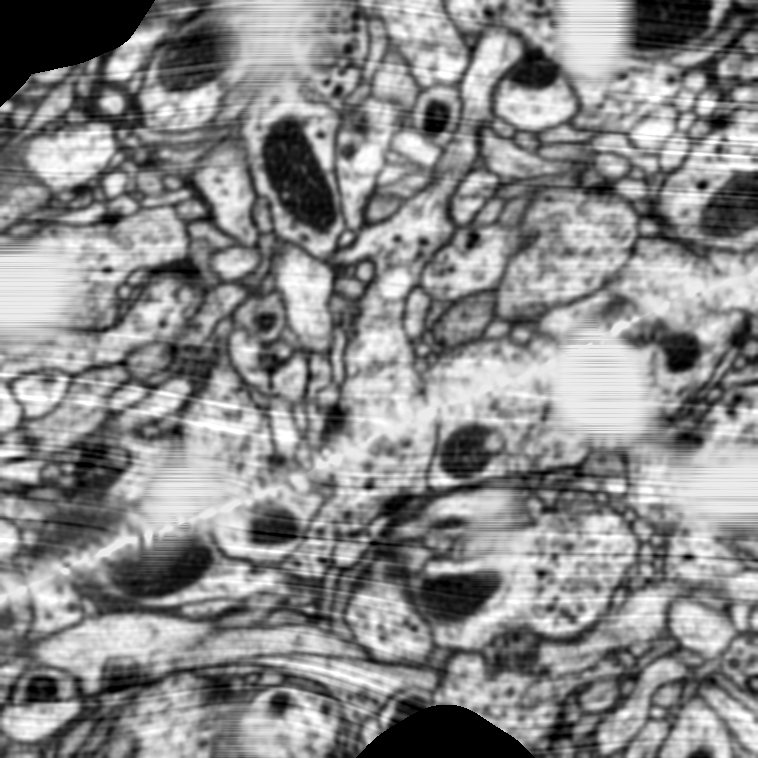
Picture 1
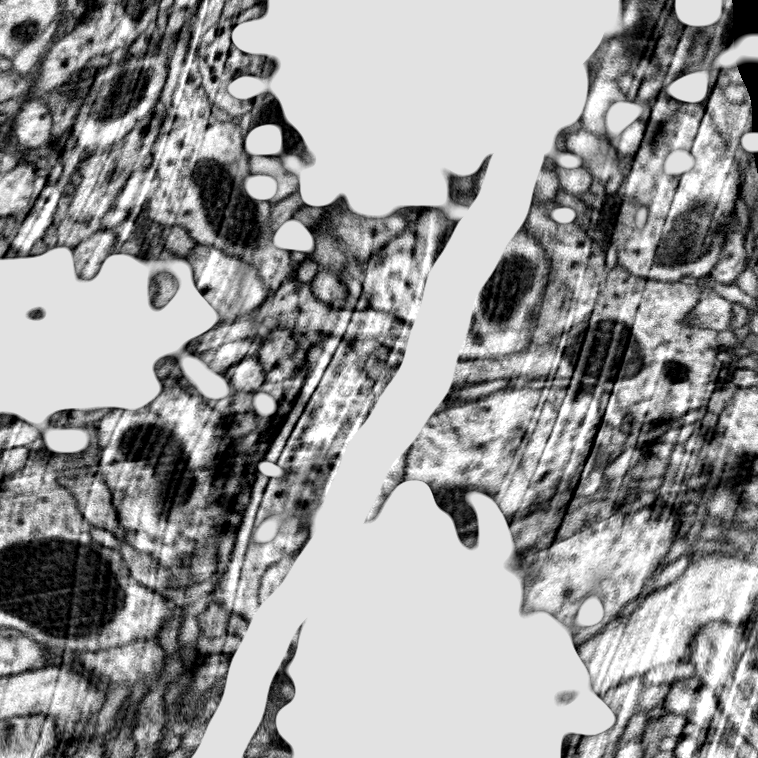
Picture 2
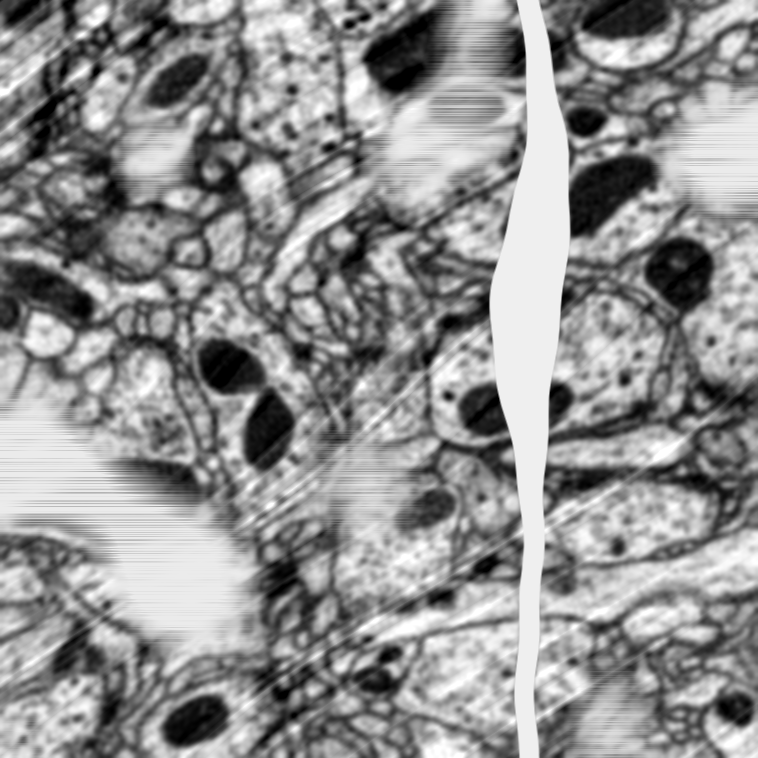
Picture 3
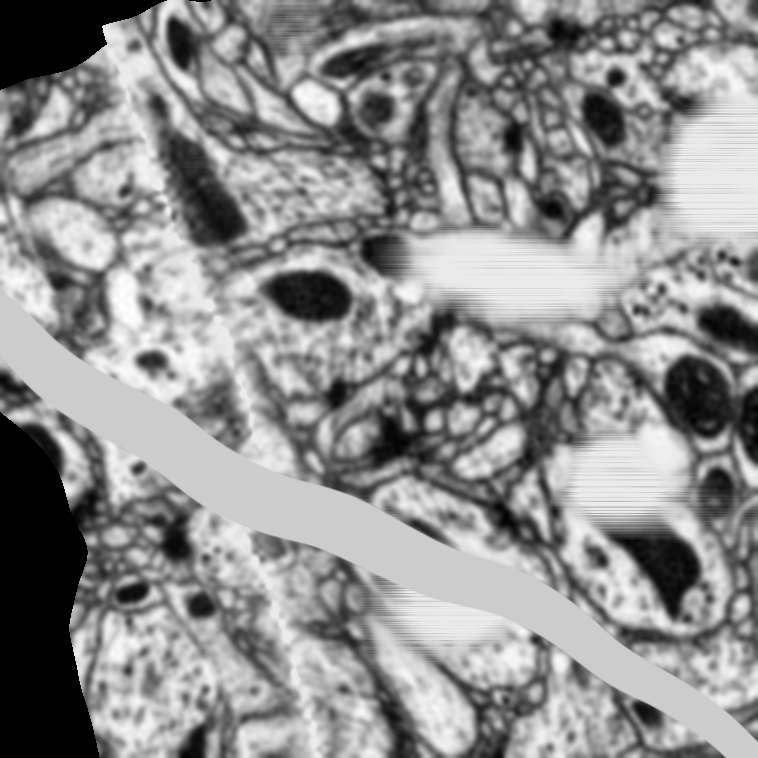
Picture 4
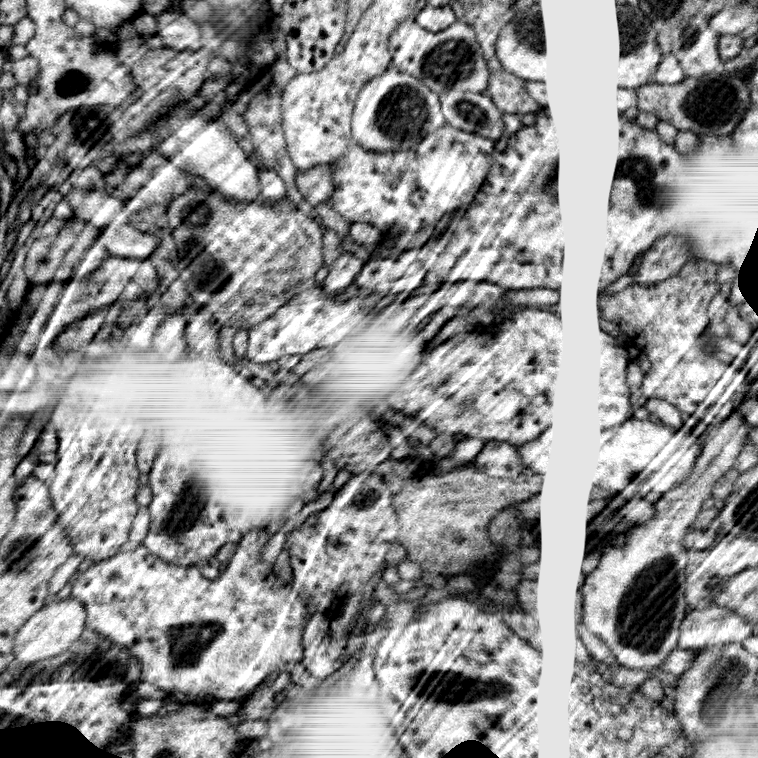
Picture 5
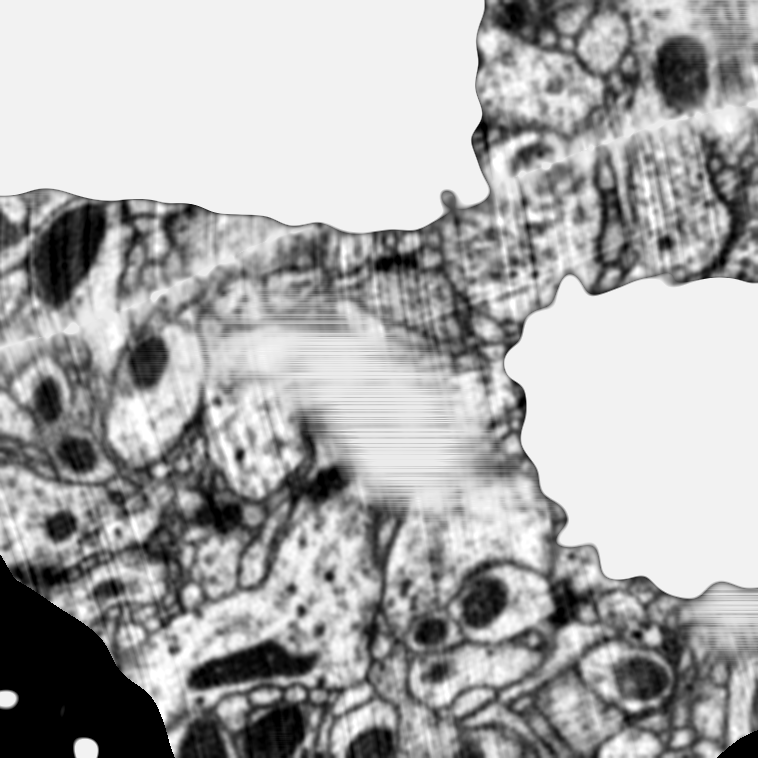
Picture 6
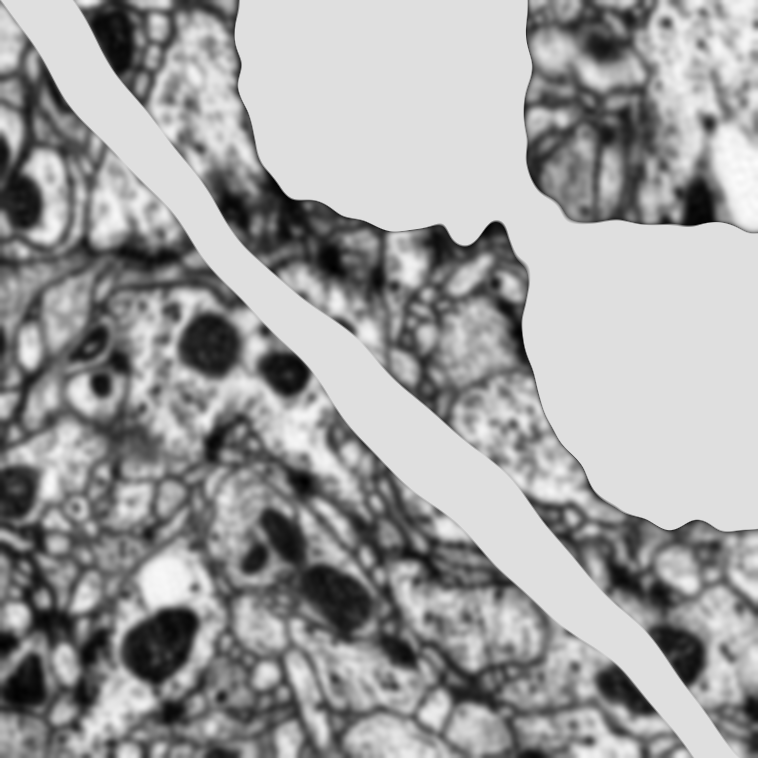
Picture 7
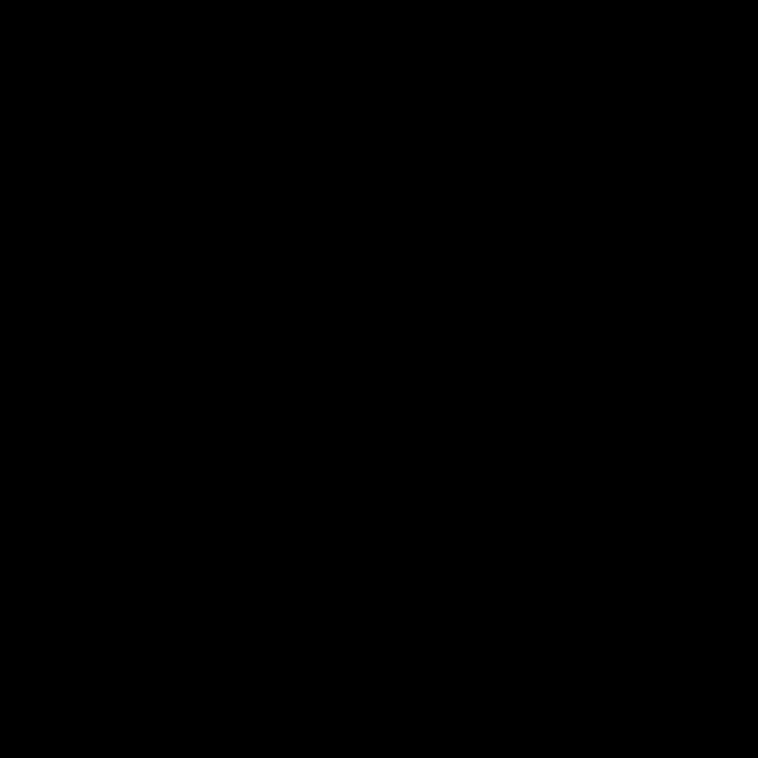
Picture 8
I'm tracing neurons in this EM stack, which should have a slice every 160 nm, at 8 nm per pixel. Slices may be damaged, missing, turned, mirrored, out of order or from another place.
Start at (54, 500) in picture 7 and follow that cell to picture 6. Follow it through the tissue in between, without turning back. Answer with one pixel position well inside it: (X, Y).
(637, 678)

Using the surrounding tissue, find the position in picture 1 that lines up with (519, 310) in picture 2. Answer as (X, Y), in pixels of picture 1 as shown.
(522, 265)

